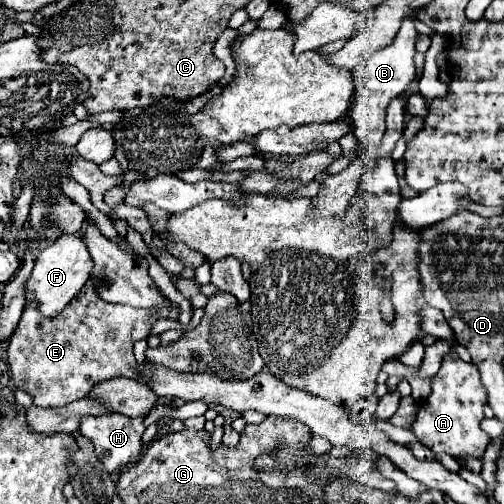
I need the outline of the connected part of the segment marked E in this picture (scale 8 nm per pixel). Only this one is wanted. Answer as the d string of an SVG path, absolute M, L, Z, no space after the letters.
M89 281L81 289L81 293L76 295L73 301L69 301L69 305L65 305L61 315L57 315L55 319L45 319L37 307L39 305L33 305L33 303L25 305L21 321L7 345L7 363L11 369L13 383L25 389L33 397L33 403L37 407L63 407L67 403L87 397L97 383L103 383L109 379L117 379L117 377L137 379L133 343L139 339L147 339L157 319L179 321L179 315L181 315L181 309L177 303L171 303L161 309L135 309L129 305L107 303L97 295L95 281Z

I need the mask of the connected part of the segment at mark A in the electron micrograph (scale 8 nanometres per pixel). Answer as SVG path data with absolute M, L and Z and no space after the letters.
M449 351L443 357L441 369L433 379L433 393L421 403L411 429L417 439L433 453L447 453L453 457L483 457L489 437L485 431L481 431L479 423L485 417L483 407L487 403L487 389L479 379L477 367L473 363L461 361L453 351Z

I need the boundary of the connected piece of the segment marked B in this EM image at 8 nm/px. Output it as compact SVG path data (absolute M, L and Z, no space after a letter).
M409 15L401 21L401 29L397 31L395 39L381 51L373 53L365 63L361 63L357 69L353 69L353 79L355 79L355 97L351 105L351 119L353 123L353 133L359 139L361 153L369 149L369 141L381 141L385 133L385 111L391 99L399 97L409 83L415 79L415 65L413 57L417 53L415 43L419 33L415 31L415 15Z

